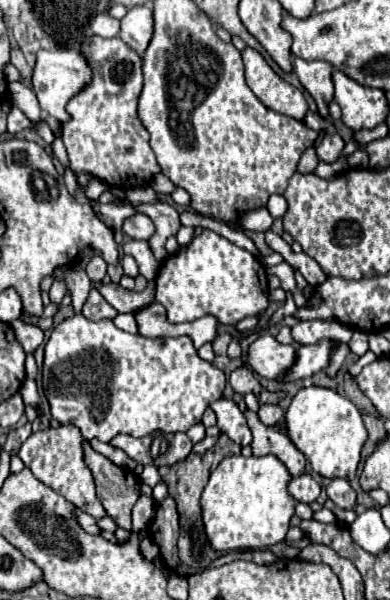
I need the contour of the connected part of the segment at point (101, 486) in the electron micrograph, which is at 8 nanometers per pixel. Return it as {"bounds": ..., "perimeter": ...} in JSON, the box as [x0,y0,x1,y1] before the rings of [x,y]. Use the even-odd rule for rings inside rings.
{"bounds":[83,442,141,530],"perimeter":[[[83,442],[83,452],[85,464],[91,470],[97,486],[97,498],[101,500],[103,508],[119,528],[131,530],[131,508],[141,496],[141,480],[131,470],[119,468],[109,458],[95,452],[89,442]]]}

